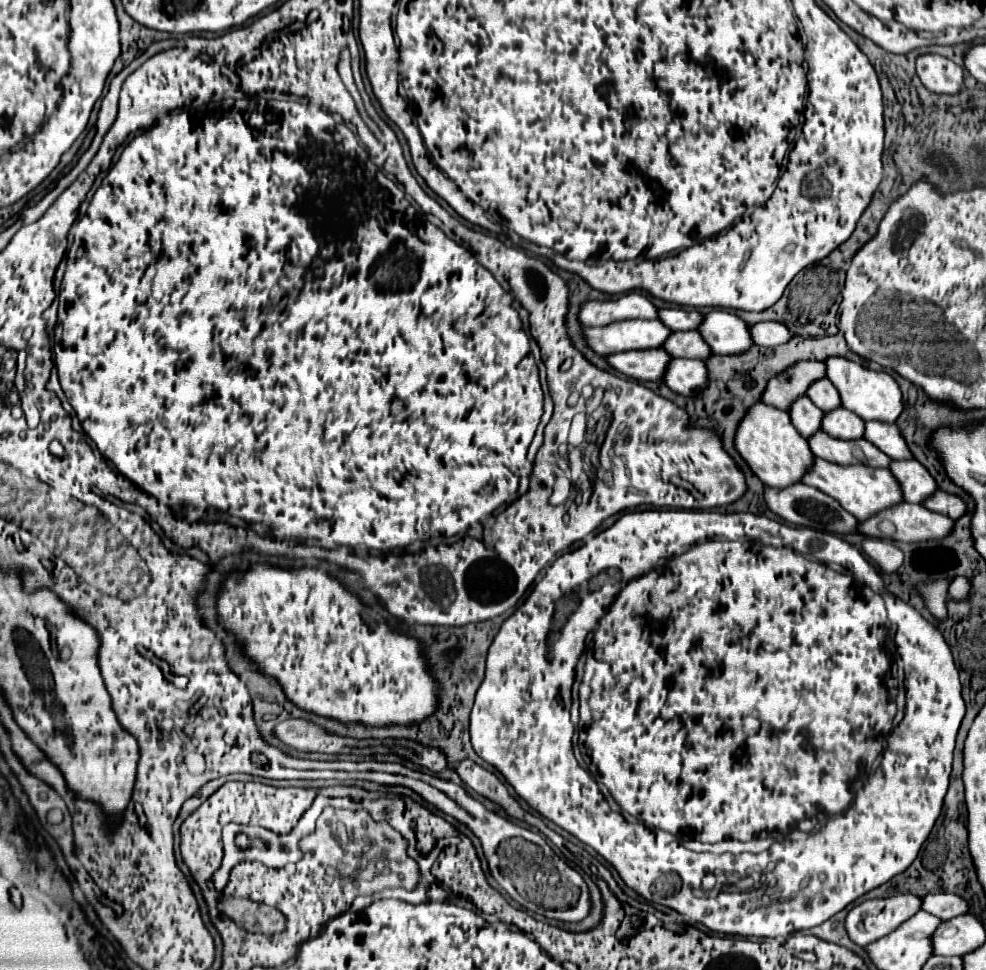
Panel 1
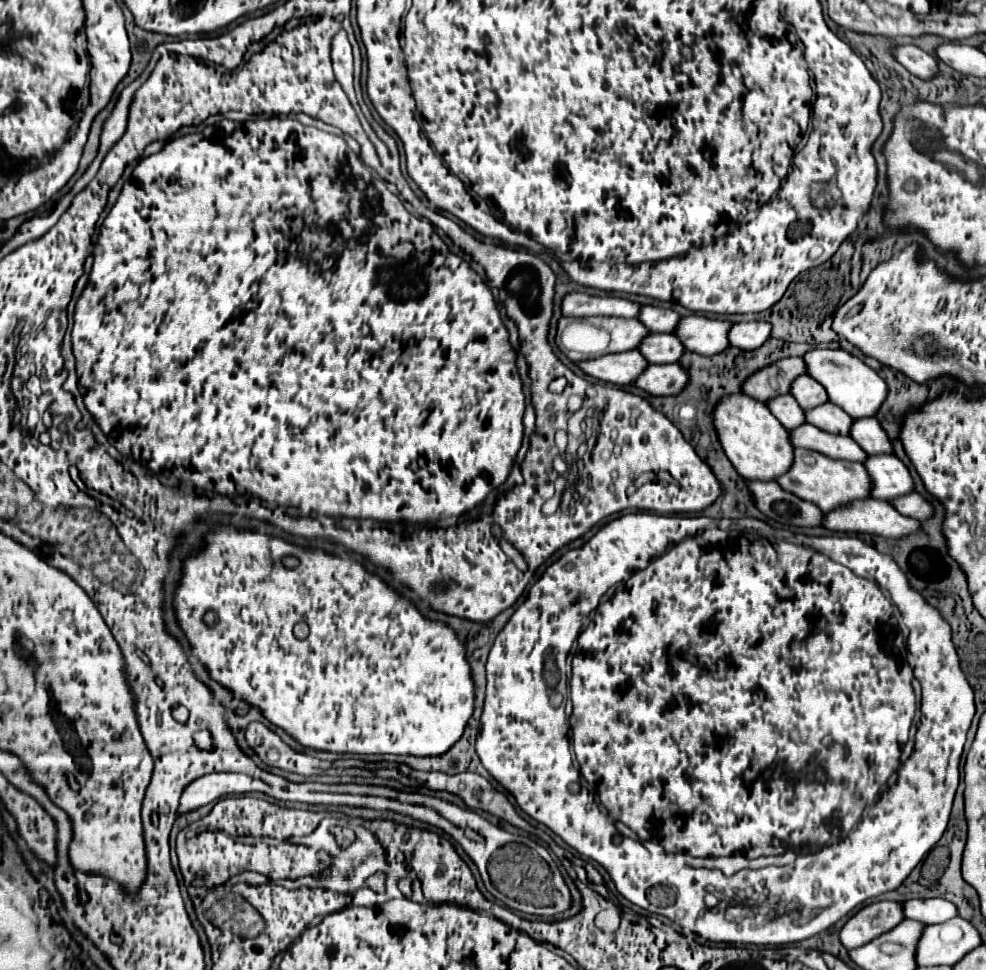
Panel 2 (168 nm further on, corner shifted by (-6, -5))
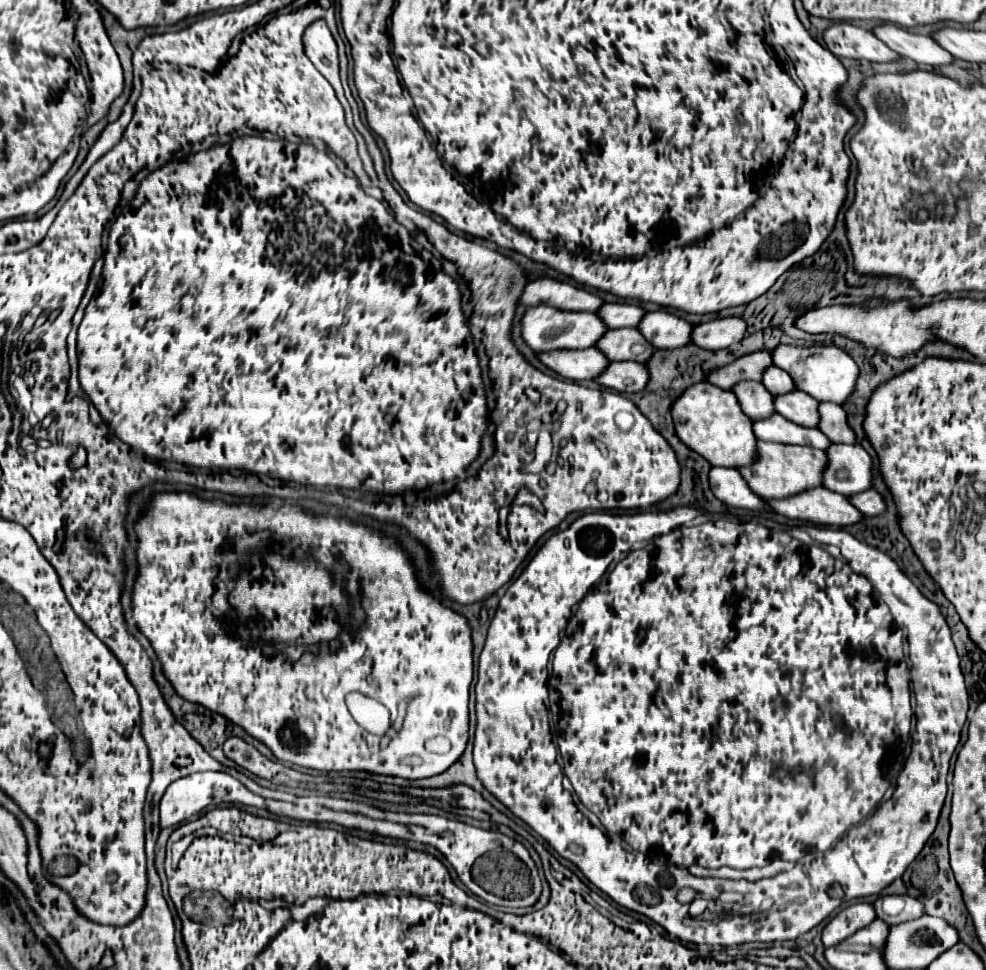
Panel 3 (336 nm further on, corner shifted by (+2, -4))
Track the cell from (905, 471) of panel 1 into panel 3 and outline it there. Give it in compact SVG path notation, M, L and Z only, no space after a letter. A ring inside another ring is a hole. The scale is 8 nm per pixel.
M830 444L830 448L824 450L826 456L830 456L830 464L826 464L822 486L850 496L856 492L864 492L870 488L870 456L864 448L856 444ZM838 468L846 468L850 478L838 480L834 478L834 472Z

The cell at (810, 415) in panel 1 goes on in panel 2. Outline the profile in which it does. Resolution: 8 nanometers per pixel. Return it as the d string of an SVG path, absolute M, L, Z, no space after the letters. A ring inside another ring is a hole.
M778 395L768 401L768 407L788 431L794 431L798 425L806 423L806 411L798 405L798 401L794 401L792 395Z

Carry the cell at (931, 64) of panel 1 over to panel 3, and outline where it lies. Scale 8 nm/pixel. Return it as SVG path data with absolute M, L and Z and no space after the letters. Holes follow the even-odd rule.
M846 22L828 26L822 36L824 36L826 48L838 58L870 60L870 62L890 62L900 58L868 30L862 30Z

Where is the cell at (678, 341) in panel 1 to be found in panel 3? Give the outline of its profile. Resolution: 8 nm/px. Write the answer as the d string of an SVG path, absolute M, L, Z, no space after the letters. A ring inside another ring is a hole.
M636 328L610 330L598 340L596 348L606 352L610 360L634 360L640 364L644 364L654 352L654 346Z

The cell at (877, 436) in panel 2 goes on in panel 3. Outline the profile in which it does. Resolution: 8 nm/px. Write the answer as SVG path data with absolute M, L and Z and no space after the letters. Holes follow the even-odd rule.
M822 404L818 406L818 414L822 416L818 430L828 436L832 442L842 442L842 444L854 444L854 432L850 430L846 422L846 412L838 404Z

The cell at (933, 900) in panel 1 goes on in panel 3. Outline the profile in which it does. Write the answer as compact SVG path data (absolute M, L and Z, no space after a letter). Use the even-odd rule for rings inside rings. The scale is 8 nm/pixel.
M904 896L904 902L906 902L906 906L904 906L904 910L902 910L900 914L896 914L896 916L888 916L888 914L882 912L882 900L878 898L878 900L874 902L876 916L878 916L880 920L884 920L888 926L894 926L894 924L902 924L902 922L920 918L920 916L924 914L924 904L922 904L920 900L916 900L916 898L912 898L912 896Z

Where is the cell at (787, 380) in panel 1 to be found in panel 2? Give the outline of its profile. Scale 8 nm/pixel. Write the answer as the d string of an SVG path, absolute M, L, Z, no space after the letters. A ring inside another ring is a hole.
M788 357L756 371L744 383L742 391L762 403L768 403L778 395L788 395L794 377L800 375L806 375L806 361L802 361L802 357Z

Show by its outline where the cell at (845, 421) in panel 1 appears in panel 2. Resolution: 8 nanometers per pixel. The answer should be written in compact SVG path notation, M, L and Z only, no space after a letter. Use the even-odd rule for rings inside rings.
M824 403L806 411L806 421L834 435L850 435L850 425L854 423L854 419L834 403Z

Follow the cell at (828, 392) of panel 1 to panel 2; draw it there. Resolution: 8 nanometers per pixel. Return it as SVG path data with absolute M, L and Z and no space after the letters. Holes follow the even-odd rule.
M810 375L798 377L794 381L792 395L802 405L802 409L814 409L814 407L824 405L828 401L826 389L822 389L822 385L818 385L818 381L814 381Z

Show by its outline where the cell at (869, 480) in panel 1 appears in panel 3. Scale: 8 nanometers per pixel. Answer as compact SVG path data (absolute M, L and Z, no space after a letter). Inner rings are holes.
M758 442L758 460L746 468L738 468L750 490L762 498L786 498L800 494L802 490L816 488L822 484L822 470L826 466L826 454L810 446L788 446L774 442Z

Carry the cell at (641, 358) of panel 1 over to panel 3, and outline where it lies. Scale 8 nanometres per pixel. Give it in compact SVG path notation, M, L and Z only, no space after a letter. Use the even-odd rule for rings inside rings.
M586 348L582 352L538 352L536 356L544 366L570 380L594 380L610 362L596 348Z

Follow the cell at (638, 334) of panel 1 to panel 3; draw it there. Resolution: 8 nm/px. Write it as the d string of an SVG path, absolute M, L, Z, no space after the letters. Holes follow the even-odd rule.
M550 306L528 308L524 312L520 324L522 324L522 340L534 352L552 351L556 350L556 348L572 348L572 350L590 348L608 330L604 326L604 322L592 312L564 312L564 310L550 308Z

